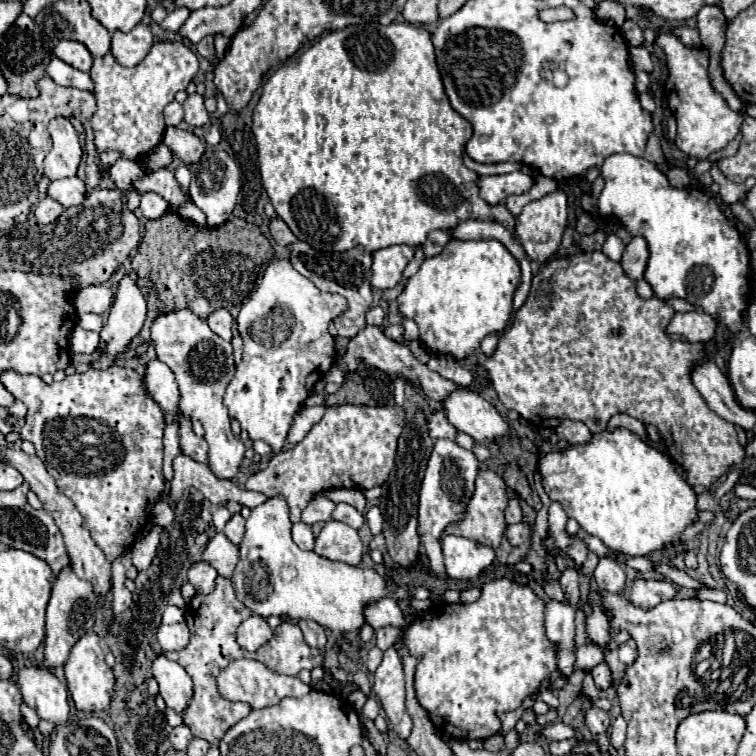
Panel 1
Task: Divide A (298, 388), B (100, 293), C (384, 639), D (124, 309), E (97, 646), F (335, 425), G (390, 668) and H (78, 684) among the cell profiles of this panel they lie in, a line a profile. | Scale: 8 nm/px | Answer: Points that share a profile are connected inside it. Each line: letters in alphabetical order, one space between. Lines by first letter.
A
B
C
D
E H
F
G

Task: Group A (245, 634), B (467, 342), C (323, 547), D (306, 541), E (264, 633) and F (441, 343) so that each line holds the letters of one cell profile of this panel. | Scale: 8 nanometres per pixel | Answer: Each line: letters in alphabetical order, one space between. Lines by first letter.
A E
B F
C
D

